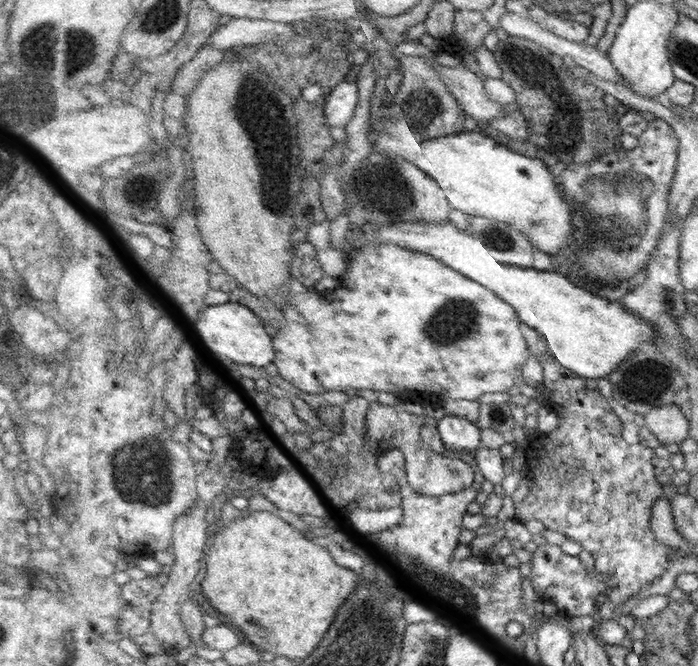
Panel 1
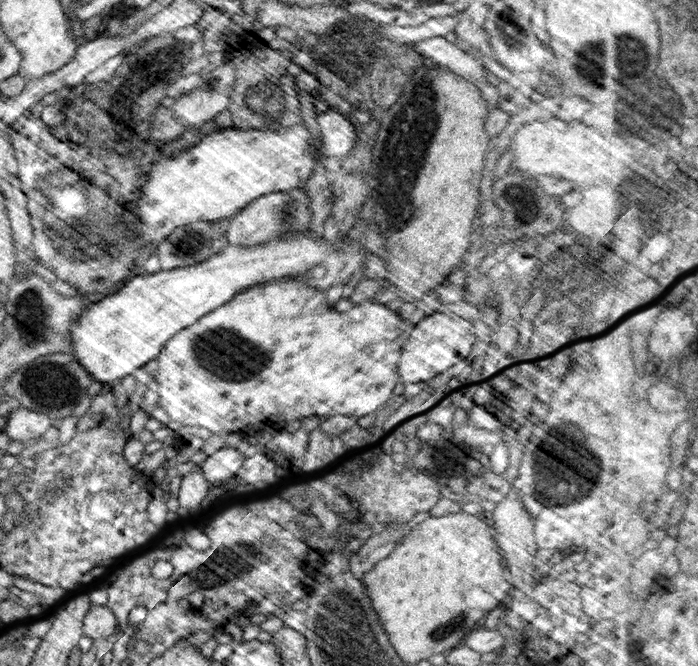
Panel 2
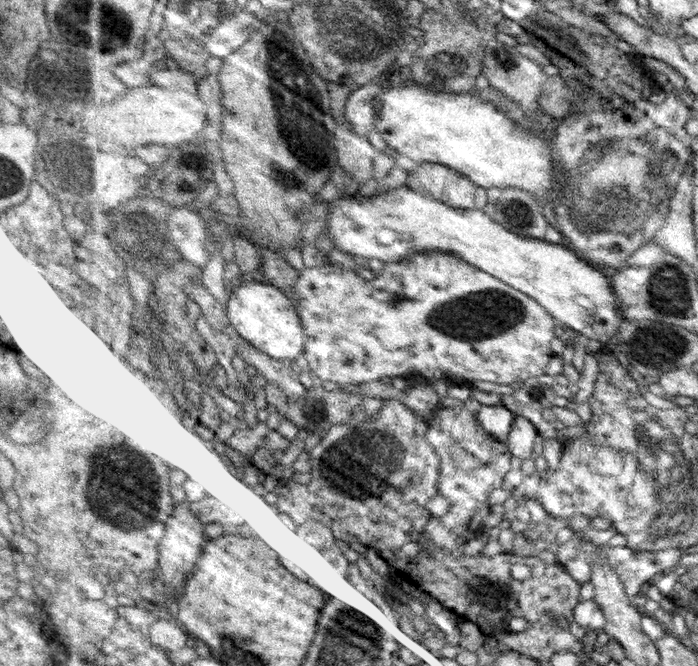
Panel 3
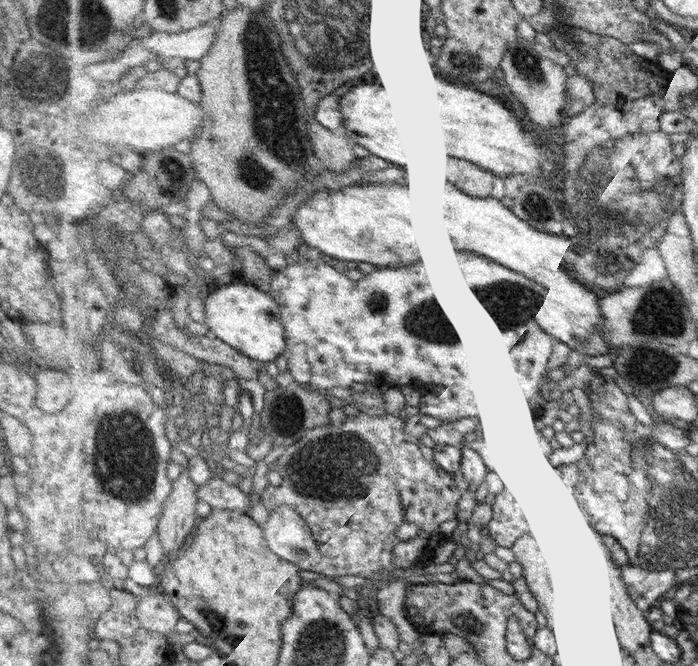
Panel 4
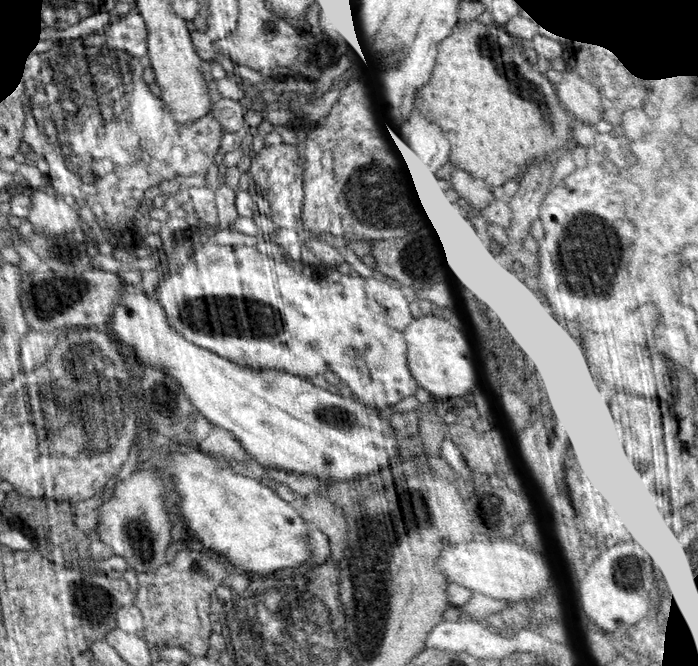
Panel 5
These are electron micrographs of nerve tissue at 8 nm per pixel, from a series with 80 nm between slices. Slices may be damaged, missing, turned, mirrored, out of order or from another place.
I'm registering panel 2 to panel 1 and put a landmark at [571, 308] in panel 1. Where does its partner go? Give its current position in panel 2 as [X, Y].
[123, 313]

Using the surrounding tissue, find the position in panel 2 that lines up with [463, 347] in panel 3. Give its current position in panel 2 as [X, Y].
[249, 390]

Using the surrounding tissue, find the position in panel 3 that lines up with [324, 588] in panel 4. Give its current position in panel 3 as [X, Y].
[363, 563]

